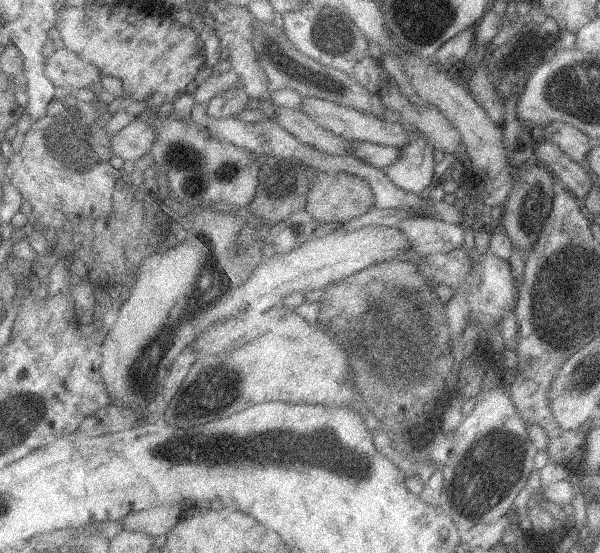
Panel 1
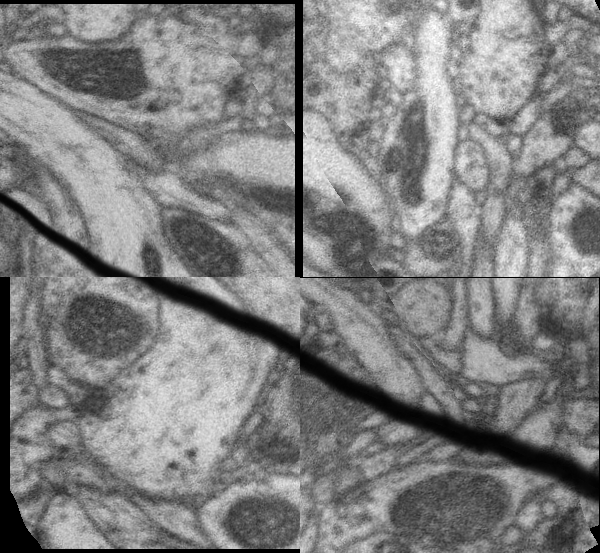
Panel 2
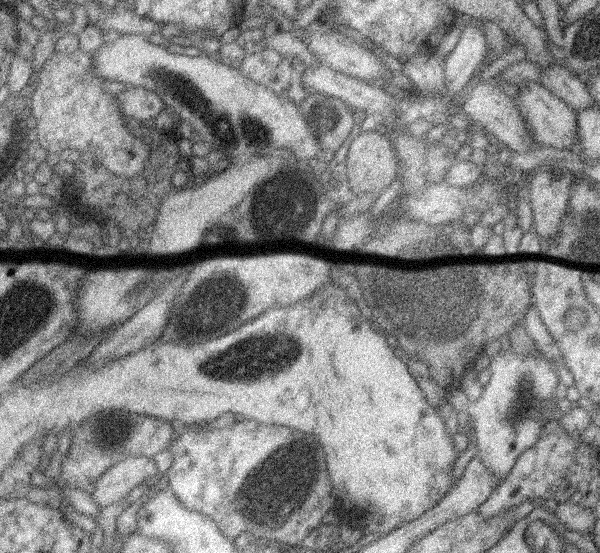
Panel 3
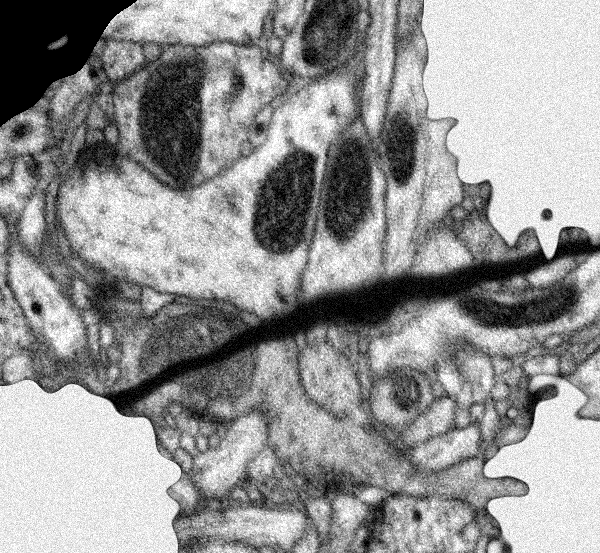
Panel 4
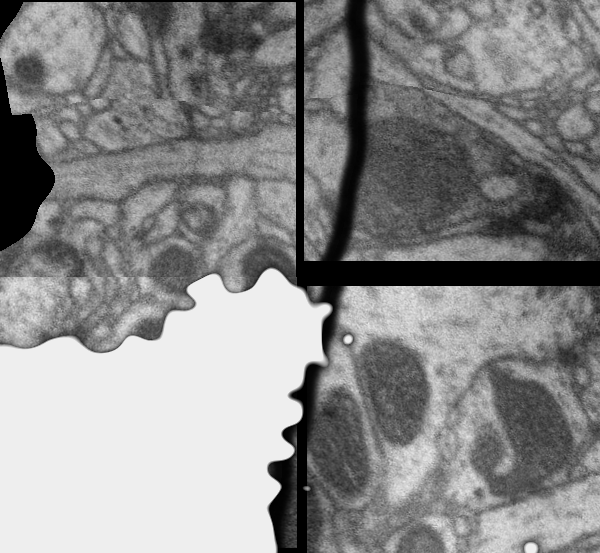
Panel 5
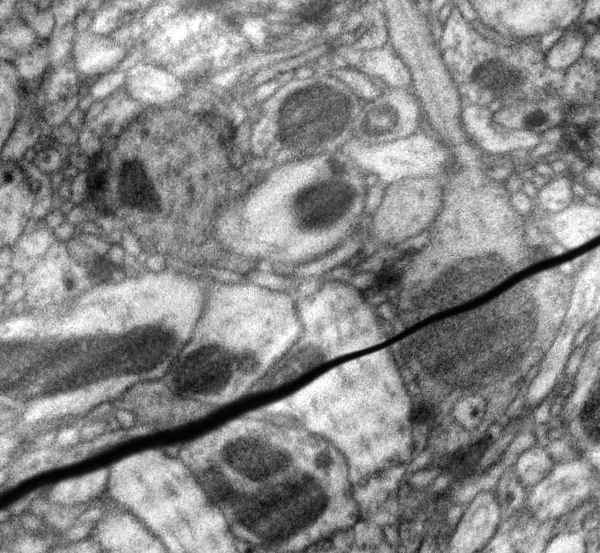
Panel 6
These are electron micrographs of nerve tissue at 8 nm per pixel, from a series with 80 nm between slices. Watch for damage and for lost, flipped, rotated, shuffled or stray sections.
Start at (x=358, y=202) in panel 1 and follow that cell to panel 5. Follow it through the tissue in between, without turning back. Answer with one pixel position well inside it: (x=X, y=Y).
(x=283, y=201)

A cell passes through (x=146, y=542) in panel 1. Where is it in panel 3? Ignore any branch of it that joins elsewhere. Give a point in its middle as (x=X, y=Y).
(x=114, y=484)

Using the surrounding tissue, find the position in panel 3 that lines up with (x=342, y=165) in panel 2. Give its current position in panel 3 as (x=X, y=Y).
(x=216, y=192)

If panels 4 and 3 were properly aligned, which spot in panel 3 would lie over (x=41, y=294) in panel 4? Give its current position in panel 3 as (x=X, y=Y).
(x=495, y=451)

